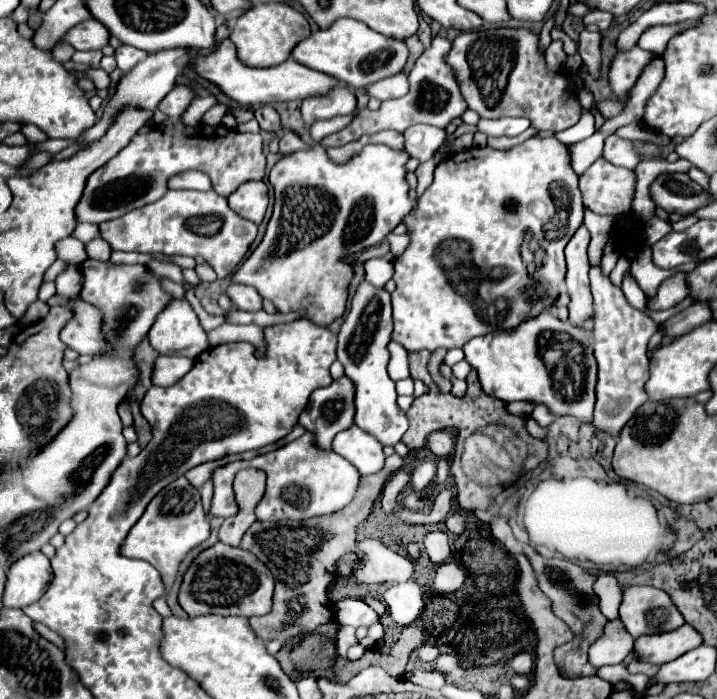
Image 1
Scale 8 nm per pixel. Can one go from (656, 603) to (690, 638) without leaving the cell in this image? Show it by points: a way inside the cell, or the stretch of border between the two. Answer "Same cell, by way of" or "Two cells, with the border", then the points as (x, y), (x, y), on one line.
Two cells, with the border (635, 639), (639, 639), (641, 636), (657, 635), (662, 634), (663, 632), (677, 630), (677, 628), (682, 628), (686, 623)

